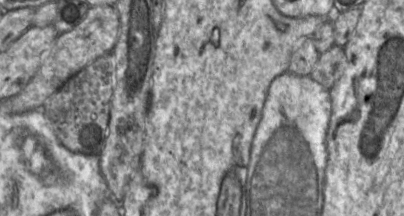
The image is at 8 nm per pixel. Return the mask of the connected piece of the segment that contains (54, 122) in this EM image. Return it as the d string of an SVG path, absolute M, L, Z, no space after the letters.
M109 52L69 78L46 99L42 111L63 146L70 151L99 155L108 135L110 105L115 81L115 56Z

